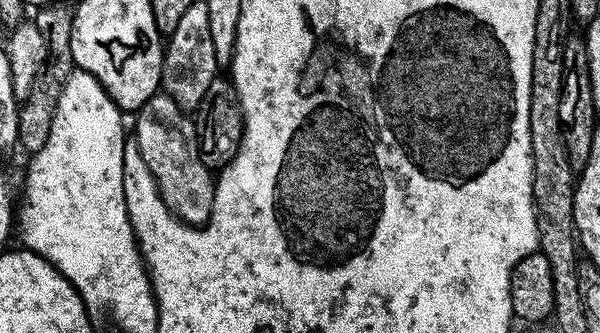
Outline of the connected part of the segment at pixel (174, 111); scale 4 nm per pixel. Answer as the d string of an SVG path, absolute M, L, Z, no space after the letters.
M158 94L150 98L142 108L137 109L135 119L137 125L131 128L132 139L136 140L139 146L139 154L143 154L143 162L147 162L147 170L151 170L165 205L185 224L194 226L208 224L213 209L215 176L203 162L201 152L197 148L197 126L194 117L186 109L179 107L169 96Z

